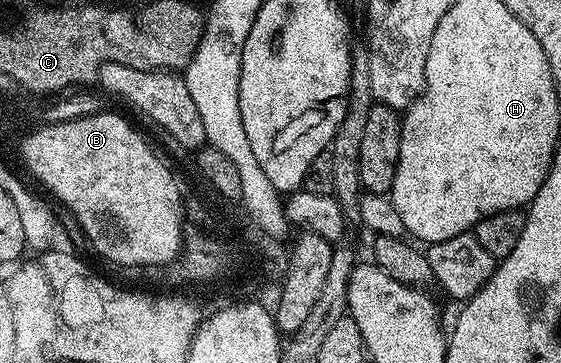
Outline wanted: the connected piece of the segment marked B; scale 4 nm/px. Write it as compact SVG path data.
M106 110L97 113L95 116L81 117L73 121L61 121L60 124L46 123L36 127L31 133L33 133L32 136L23 144L23 160L27 163L28 170L64 204L62 207L66 211L76 216L77 222L83 228L84 237L89 241L89 244L91 240L92 246L105 259L112 260L113 263L120 264L123 268L151 268L154 264L167 266L180 257L181 249L185 244L185 239L183 240L183 237L185 237L183 229L183 209L185 205L179 201L180 195L175 194L174 174L167 164L166 166L163 165L162 158L143 141L142 134L125 117L118 116L113 110Z

